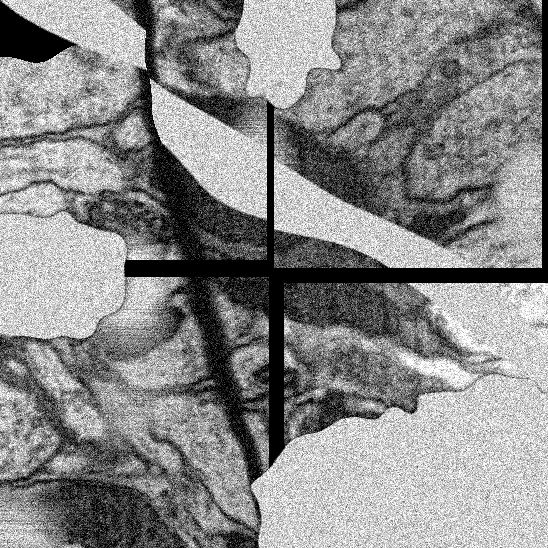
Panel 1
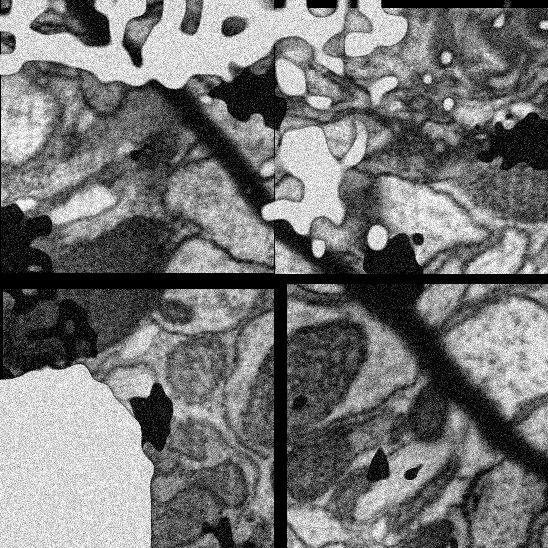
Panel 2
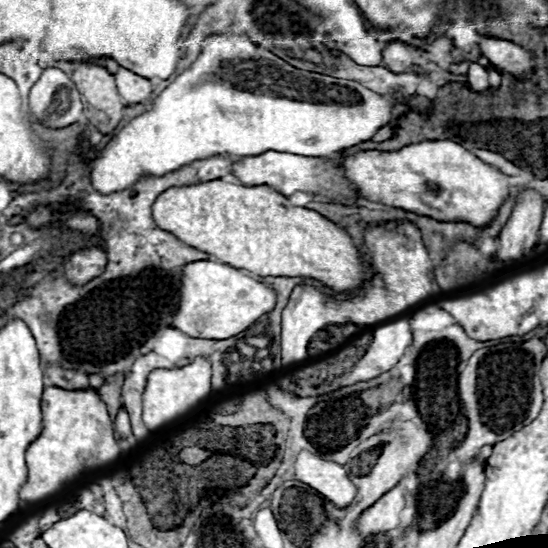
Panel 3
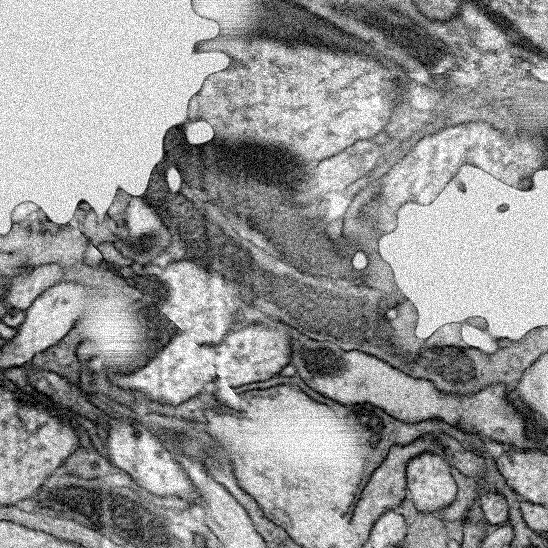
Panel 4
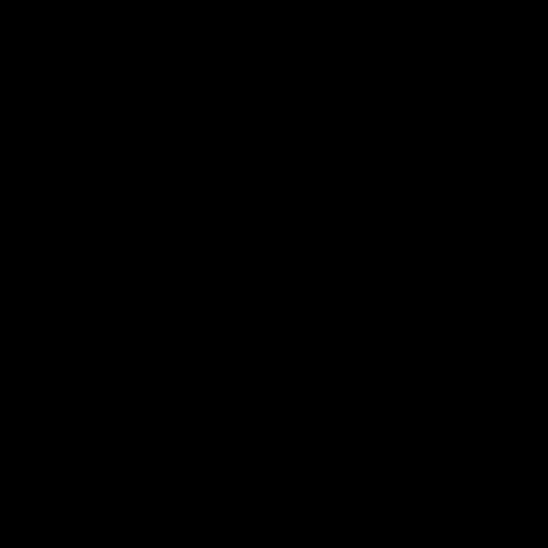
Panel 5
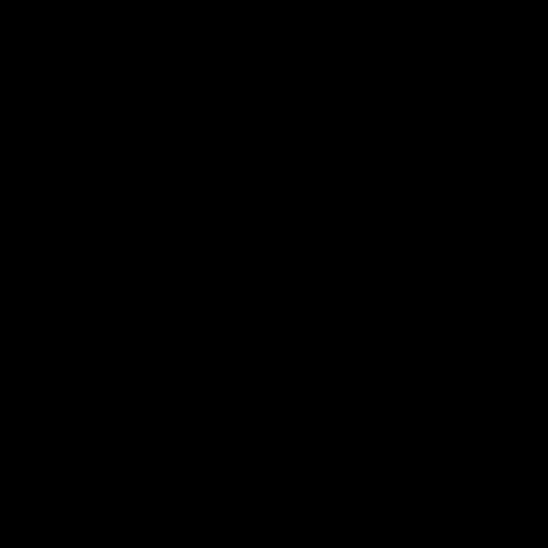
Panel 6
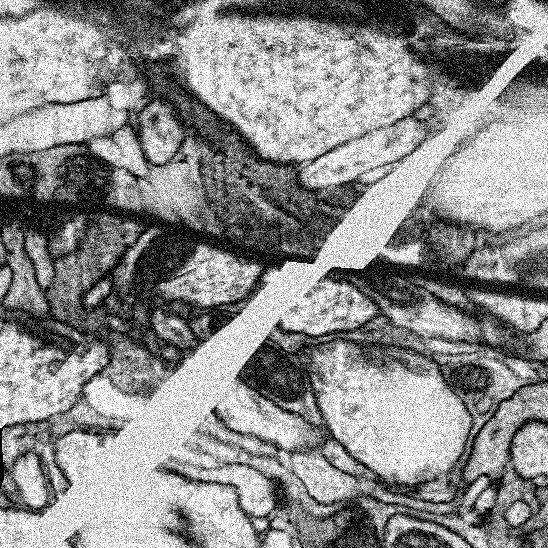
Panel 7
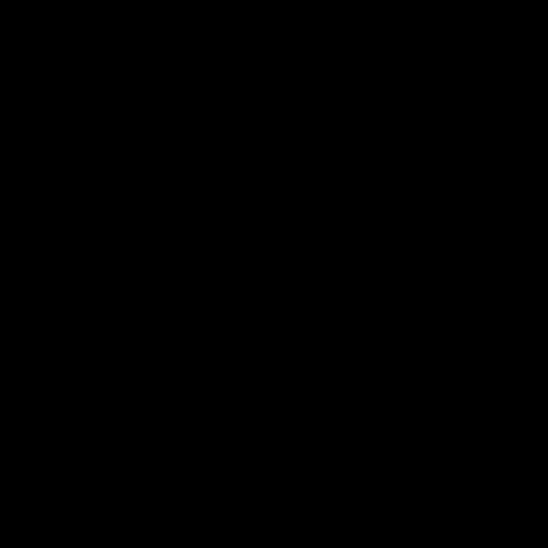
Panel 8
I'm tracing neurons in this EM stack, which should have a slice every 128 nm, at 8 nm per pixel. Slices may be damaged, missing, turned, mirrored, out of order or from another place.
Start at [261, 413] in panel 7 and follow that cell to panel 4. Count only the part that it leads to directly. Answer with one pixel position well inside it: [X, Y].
[130, 447]

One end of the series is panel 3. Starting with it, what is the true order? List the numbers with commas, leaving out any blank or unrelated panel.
3, 2, 1, 4, 7

